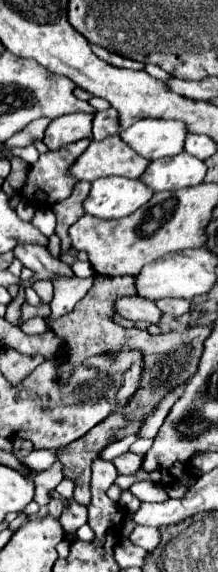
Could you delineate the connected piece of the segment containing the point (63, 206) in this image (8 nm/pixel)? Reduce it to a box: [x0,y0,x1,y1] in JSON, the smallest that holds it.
[52,181,90,253]

